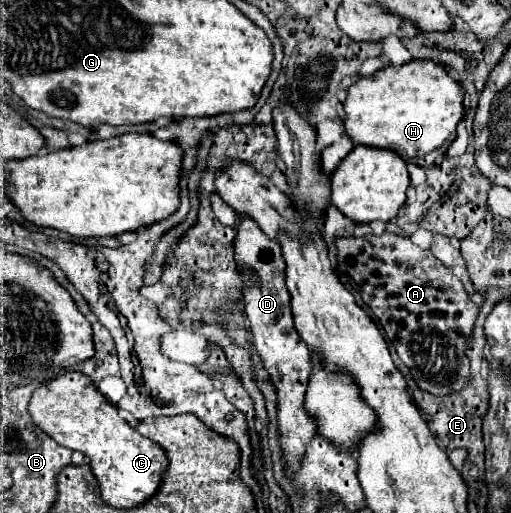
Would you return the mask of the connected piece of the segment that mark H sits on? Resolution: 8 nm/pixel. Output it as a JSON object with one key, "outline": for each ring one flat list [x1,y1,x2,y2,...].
{"outline":[[412,59,400,67,386,67,350,85,344,101,344,127,354,145,406,153,408,159,432,151,446,153,462,119,462,93,440,63]]}

